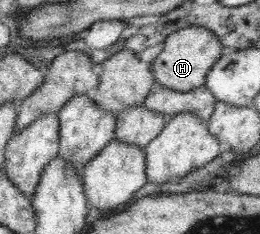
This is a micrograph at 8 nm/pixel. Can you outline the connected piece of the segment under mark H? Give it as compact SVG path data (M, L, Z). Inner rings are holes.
M187 26L169 33L162 43L162 52L152 61L150 68L157 84L178 92L194 90L206 82L206 77L220 58L222 43L207 28Z

